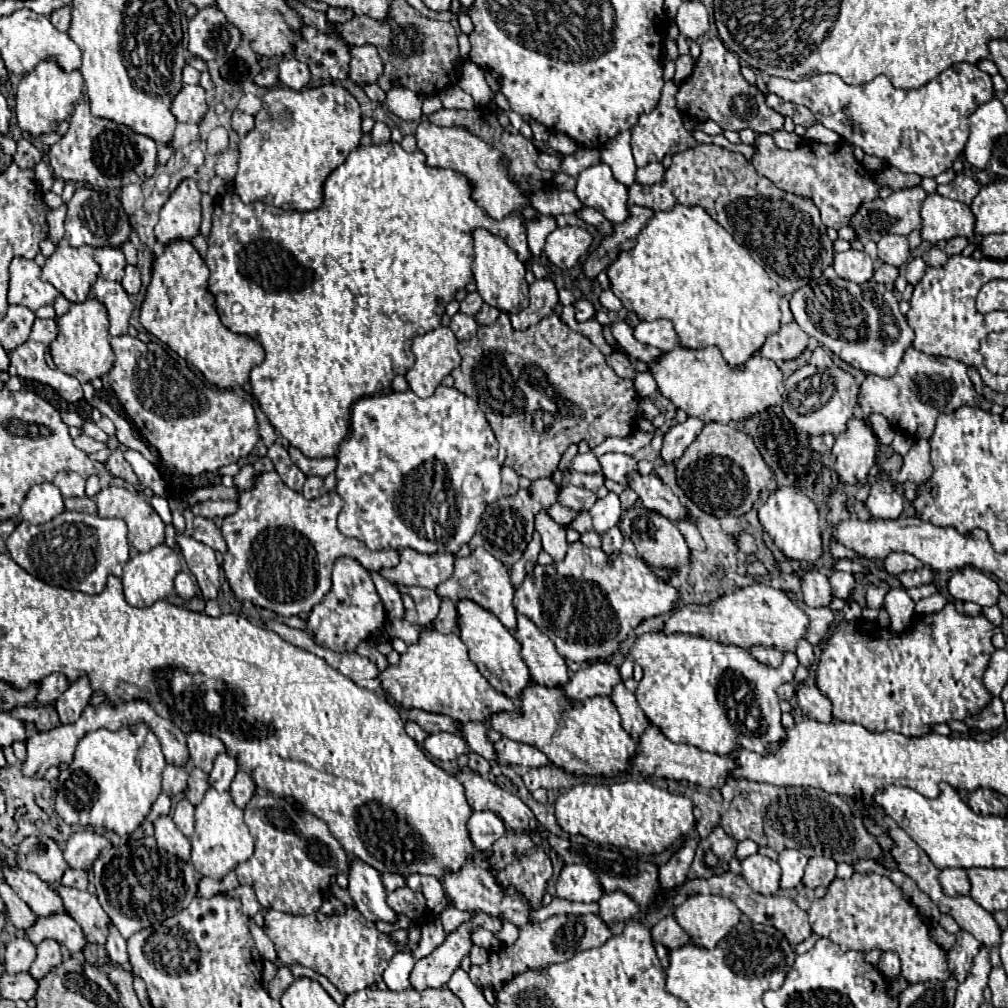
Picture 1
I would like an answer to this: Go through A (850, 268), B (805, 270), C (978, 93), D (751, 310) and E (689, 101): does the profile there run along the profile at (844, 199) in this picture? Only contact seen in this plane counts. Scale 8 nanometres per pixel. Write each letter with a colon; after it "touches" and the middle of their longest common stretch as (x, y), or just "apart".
A: apart
B: touches (789, 191)
C: touches (847, 142)
D: apart
E: touches (764, 133)

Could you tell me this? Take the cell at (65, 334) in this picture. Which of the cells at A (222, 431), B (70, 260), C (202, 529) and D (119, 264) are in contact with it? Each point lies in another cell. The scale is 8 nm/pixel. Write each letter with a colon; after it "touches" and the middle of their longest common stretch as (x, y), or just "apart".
A: touches (114, 355)
B: touches (80, 302)
C: apart
D: apart

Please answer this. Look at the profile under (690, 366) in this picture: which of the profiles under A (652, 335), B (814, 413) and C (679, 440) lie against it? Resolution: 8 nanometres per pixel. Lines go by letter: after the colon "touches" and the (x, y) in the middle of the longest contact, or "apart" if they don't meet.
A: touches (671, 349)
B: touches (783, 392)
C: touches (698, 417)

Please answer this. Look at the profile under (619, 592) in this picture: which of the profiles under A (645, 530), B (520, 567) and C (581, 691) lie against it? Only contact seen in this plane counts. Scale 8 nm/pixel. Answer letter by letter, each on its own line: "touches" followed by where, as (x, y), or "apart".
A: touches (644, 561)
B: touches (526, 575)
C: touches (595, 661)

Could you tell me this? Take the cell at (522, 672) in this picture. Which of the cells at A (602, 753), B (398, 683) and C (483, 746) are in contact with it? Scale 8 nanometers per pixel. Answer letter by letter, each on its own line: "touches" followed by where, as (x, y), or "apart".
A: touches (522, 691)
B: touches (481, 672)
C: apart

